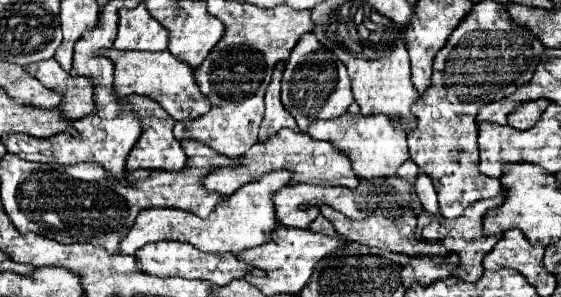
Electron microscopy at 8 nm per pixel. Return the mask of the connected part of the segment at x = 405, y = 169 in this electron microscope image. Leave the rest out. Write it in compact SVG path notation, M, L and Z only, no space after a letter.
M407 160L405 164L401 164L399 166L399 170L397 170L397 176L401 176L401 178L405 178L407 182L411 182L411 184L415 184L415 178L417 178L417 164L415 162L411 162L411 160Z

